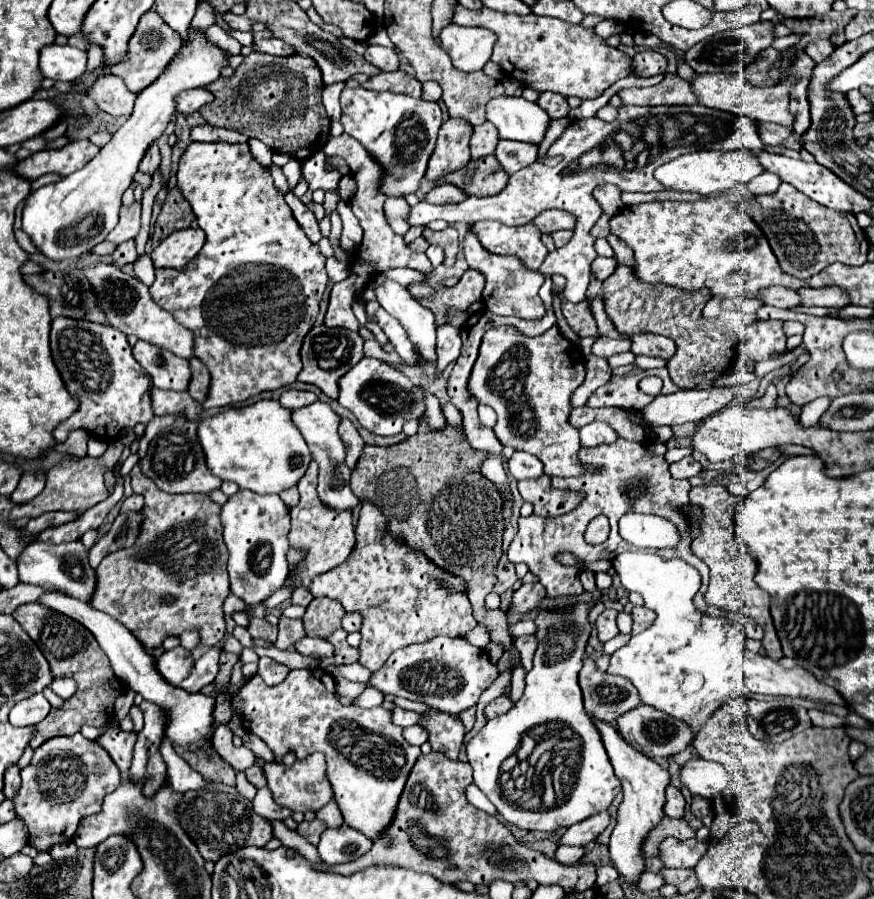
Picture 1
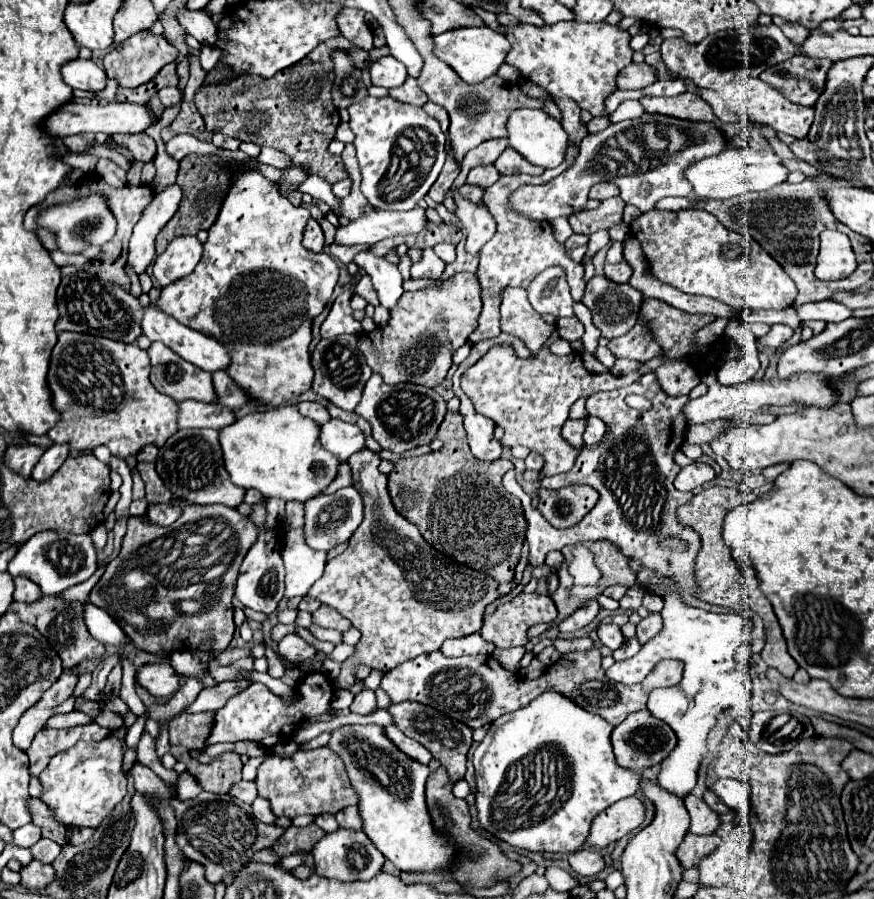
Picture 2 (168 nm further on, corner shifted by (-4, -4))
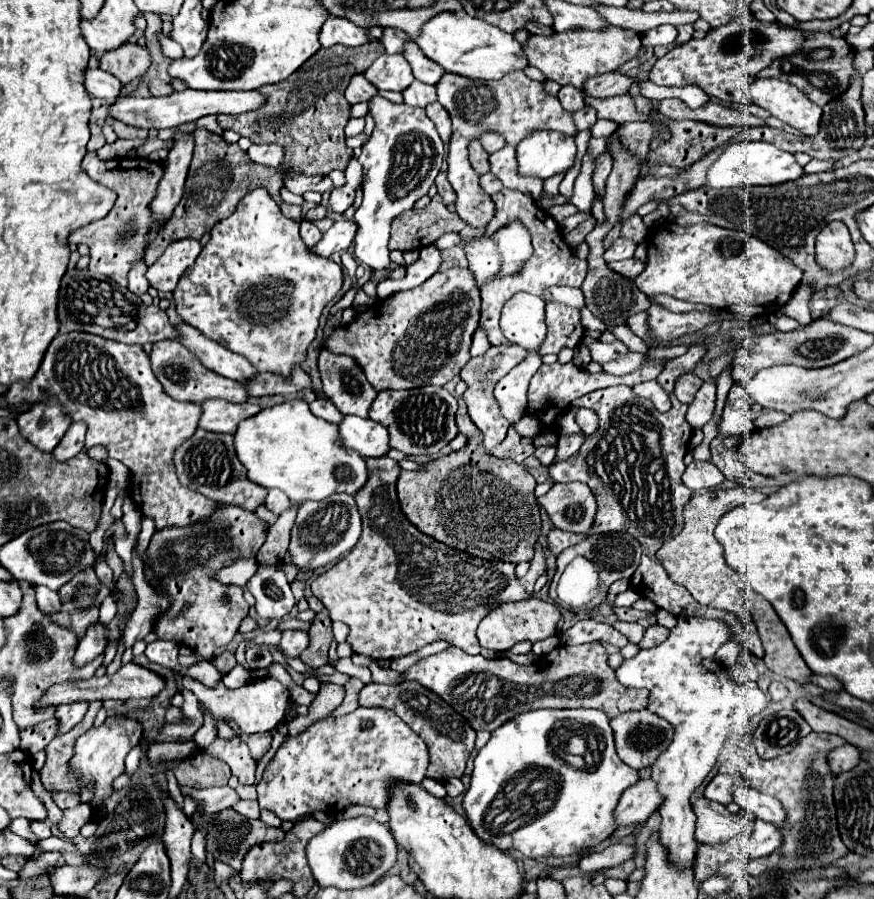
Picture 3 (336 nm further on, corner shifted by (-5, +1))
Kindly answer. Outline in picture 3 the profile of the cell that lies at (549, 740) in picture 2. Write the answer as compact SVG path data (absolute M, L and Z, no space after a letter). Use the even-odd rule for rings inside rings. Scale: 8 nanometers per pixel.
M537 709L527 711L513 717L503 727L491 733L489 743L479 749L475 757L475 767L471 773L471 785L463 795L463 811L473 827L475 835L501 851L515 849L525 857L539 859L549 855L573 855L579 849L593 847L615 831L615 807L627 787L639 781L639 771L625 765L617 753L613 743L613 731L609 727L609 717L597 709ZM567 721L589 725L601 731L605 751L601 753L601 763L595 769L575 769L567 761L559 759L555 747L551 743L553 729L563 729Z

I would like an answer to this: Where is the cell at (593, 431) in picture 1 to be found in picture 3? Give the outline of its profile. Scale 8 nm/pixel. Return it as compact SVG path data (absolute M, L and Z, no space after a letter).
M579 409L577 415L575 415L575 419L577 419L577 425L581 427L581 431L583 431L585 435L591 435L591 433L597 431L597 415L595 415L593 411L589 411L589 409Z

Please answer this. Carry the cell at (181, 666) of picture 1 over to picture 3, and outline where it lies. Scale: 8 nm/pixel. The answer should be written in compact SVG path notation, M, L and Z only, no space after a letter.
M127 663L121 665L121 669L115 675L103 675L103 677L91 677L91 679L75 679L75 681L67 681L67 683L59 683L53 685L47 693L43 693L43 699L39 699L39 703L35 703L35 707L59 707L59 705L67 705L67 703L77 703L77 701L129 701L129 699L151 699L155 697L161 689L165 687L165 681L151 673L149 669L135 665L135 663Z

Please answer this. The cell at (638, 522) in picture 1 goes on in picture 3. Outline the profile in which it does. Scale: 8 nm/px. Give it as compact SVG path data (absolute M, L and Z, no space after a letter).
M679 617L677 619L677 627L671 631L669 639L653 649L641 649L637 657L627 659L617 671L617 679L625 685L625 687L645 687L649 689L649 711L667 719L673 729L673 743L659 755L659 759L655 761L655 765L651 767L651 779L655 783L659 783L659 791L663 793L665 801L659 807L659 813L663 817L661 825L659 825L659 841L667 853L667 859L679 869L693 869L695 865L695 851L697 851L697 841L693 837L693 829L695 829L695 813L691 809L689 797L691 793L703 783L703 779L709 775L709 771L713 769L721 749L725 747L727 739L735 733L735 737L743 737L747 735L747 729L751 725L751 717L759 715L765 711L767 707L767 697L761 693L761 689L753 683L751 685L743 685L743 683L735 683L729 681L725 675L725 667L719 665L713 655L715 651L727 643L731 637L729 627L721 621L715 619L693 619L693 617Z

